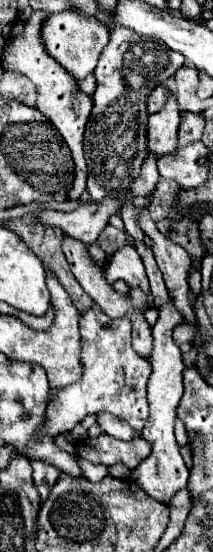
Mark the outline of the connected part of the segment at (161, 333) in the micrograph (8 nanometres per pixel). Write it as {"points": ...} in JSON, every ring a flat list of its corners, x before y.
{"points":[[168,301,166,307,162,307,158,323,152,327,154,333,154,351,150,357,152,363,152,375,148,379,148,405,150,405,150,417,146,421,146,427,142,429,142,437,152,445,152,453,150,457,146,457,134,471,132,471,132,481,138,483,142,487,142,491,146,491,146,495,150,495,152,499,168,505,170,499,186,487,188,481,188,469,182,461,182,455,178,451,176,439,174,439,174,421,176,421,176,407,178,401,182,397,182,371,184,371,184,363,182,363,182,353,178,349,178,345,172,341,172,329,176,325,182,323,180,313,176,311,176,307,172,305,172,301]]}

